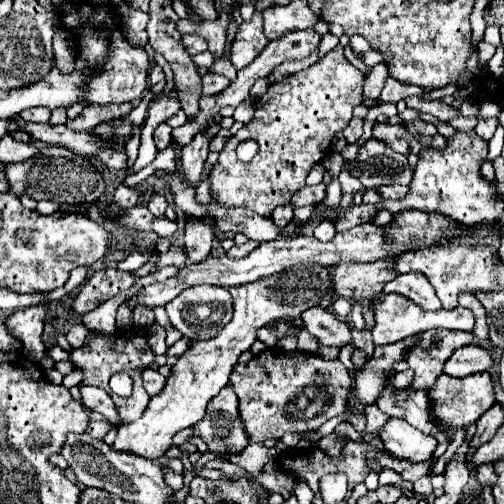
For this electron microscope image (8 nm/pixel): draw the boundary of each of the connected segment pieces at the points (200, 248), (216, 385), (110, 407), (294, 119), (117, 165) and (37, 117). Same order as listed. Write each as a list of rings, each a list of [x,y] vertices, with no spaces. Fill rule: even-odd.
[[[188,215],[184,225],[184,243],[186,243],[188,261],[200,263],[204,261],[204,257],[210,255],[210,249],[214,243],[214,231],[204,219]]]
[[[302,265],[300,269],[286,269],[272,277],[262,277],[254,283],[230,287],[228,291],[234,297],[232,321],[218,333],[218,337],[210,341],[198,341],[192,349],[180,355],[178,363],[172,367],[172,375],[168,377],[164,391],[150,399],[144,415],[138,421],[122,423],[118,427],[112,449],[138,453],[138,457],[146,459],[162,457],[172,447],[172,437],[178,431],[192,427],[204,417],[208,401],[226,385],[232,365],[238,363],[240,353],[248,351],[256,341],[256,331],[270,321],[300,317],[306,309],[316,307],[324,295],[332,295],[332,283],[326,267]]]
[[[78,385],[80,387],[80,393],[82,393],[82,405],[88,409],[88,411],[98,411],[102,413],[110,425],[120,425],[120,417],[116,413],[116,407],[110,399],[110,395],[98,387],[92,387],[92,385]]]
[[[336,45],[316,65],[308,67],[306,71],[288,75],[280,83],[272,83],[266,95],[260,101],[256,101],[254,119],[226,141],[226,147],[220,153],[218,163],[212,167],[210,171],[212,197],[224,203],[226,207],[248,207],[258,215],[270,215],[278,205],[290,203],[292,195],[304,187],[304,179],[310,173],[310,169],[330,153],[334,135],[350,123],[354,107],[362,103],[362,83],[364,83],[362,71],[358,71],[354,65],[346,61],[342,45]],[[246,139],[256,141],[260,149],[252,161],[242,163],[236,157],[236,145]]]
[[[104,149],[102,153],[98,153],[98,161],[100,161],[104,167],[114,169],[114,171],[122,171],[122,169],[128,167],[124,153],[118,153],[118,151],[112,151],[112,149]]]
[[[36,107],[36,109],[28,109],[28,111],[20,113],[20,117],[24,121],[32,121],[32,123],[46,123],[50,119],[50,111],[44,107]]]

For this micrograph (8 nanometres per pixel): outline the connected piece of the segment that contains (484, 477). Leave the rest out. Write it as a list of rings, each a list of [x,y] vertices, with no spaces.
[[[488,463],[488,465],[480,465],[480,469],[474,469],[478,485],[488,485],[488,487],[492,487],[492,485],[496,483],[496,473],[494,473],[492,465],[494,465],[494,463]]]

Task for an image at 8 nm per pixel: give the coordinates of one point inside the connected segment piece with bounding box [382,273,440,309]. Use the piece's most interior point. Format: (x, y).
(414, 286)

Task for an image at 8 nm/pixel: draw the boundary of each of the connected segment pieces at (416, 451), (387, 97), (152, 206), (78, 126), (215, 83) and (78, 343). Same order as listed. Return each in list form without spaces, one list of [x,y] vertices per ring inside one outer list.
[[[394,417],[378,431],[378,437],[388,453],[402,459],[410,459],[414,463],[429,459],[438,447],[438,441],[434,437],[428,437],[406,421]]]
[[[388,77],[386,87],[384,87],[382,95],[380,95],[380,101],[382,103],[398,103],[400,99],[406,99],[410,95],[424,95],[424,93],[426,91],[420,89],[418,85],[404,85],[404,83],[394,81],[392,77]]]
[[[154,193],[150,199],[148,199],[148,209],[156,215],[156,217],[162,217],[164,215],[164,211],[166,211],[166,207],[168,207],[168,201],[166,201],[166,197],[164,195],[158,195],[158,193]]]
[[[124,103],[124,105],[90,105],[90,107],[84,107],[82,115],[68,121],[66,125],[70,129],[76,129],[76,131],[84,131],[84,129],[92,129],[104,121],[110,121],[110,119],[118,119],[118,117],[126,117],[130,113],[132,105],[130,103]]]
[[[206,73],[202,77],[202,93],[204,95],[216,95],[216,93],[222,93],[226,87],[228,87],[228,79],[222,77],[222,75],[216,75],[216,73]]]
[[[80,323],[80,325],[70,327],[70,331],[66,333],[66,339],[68,339],[68,343],[70,343],[74,349],[78,349],[78,347],[84,347],[84,339],[86,339],[88,333],[90,333],[90,331]]]

